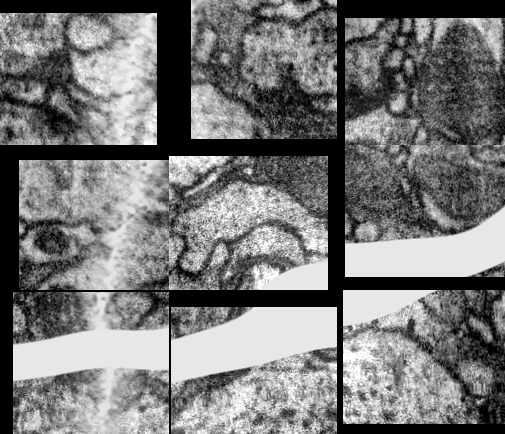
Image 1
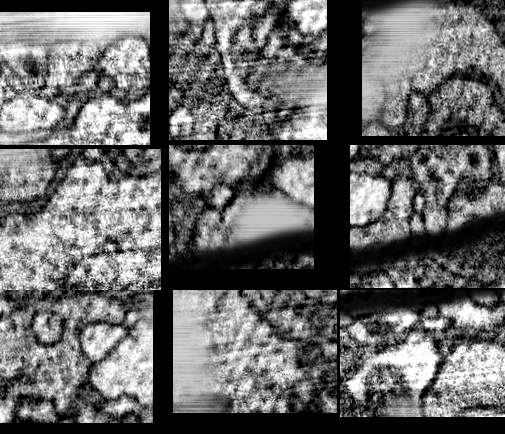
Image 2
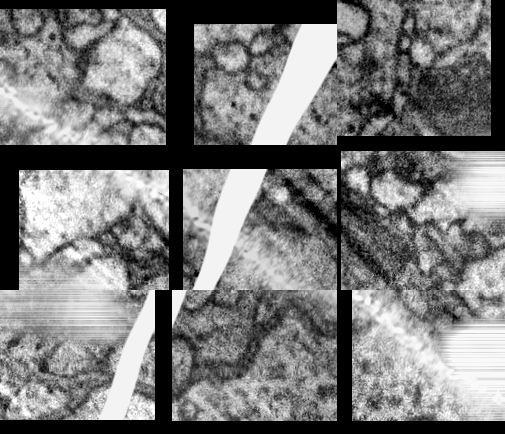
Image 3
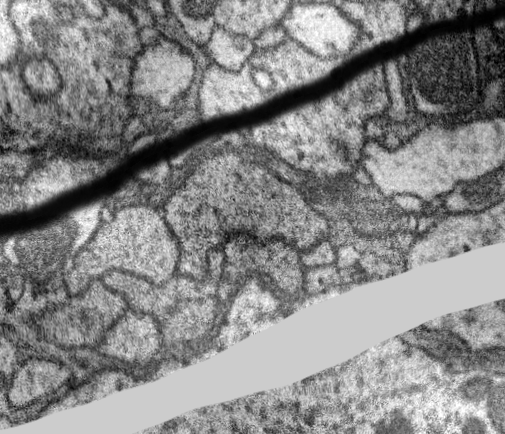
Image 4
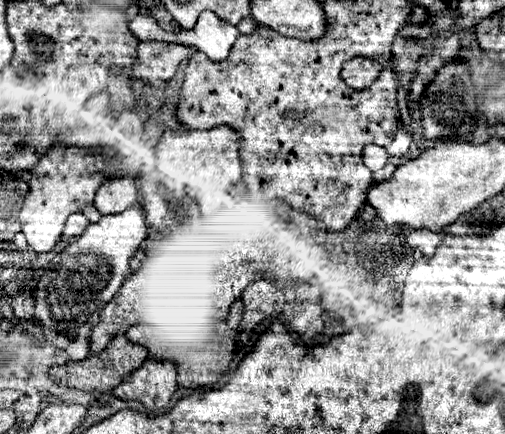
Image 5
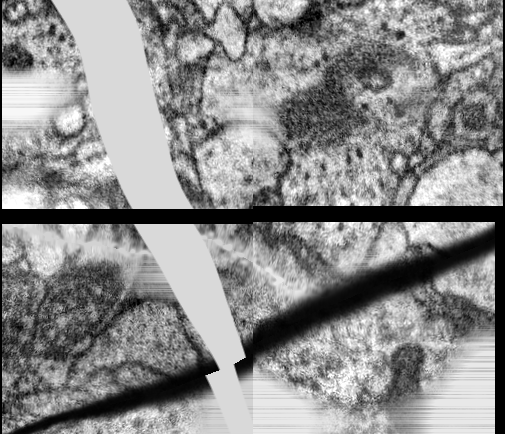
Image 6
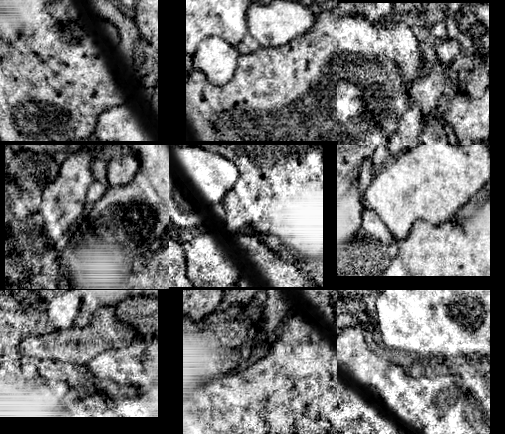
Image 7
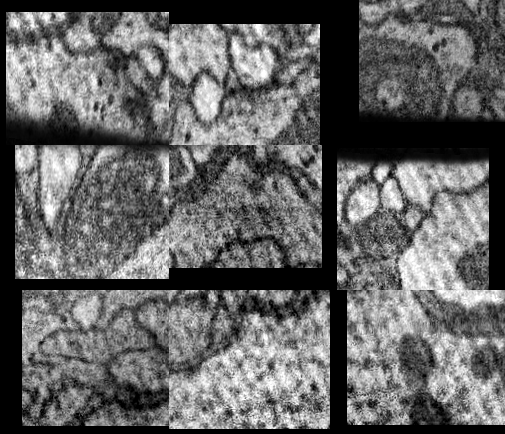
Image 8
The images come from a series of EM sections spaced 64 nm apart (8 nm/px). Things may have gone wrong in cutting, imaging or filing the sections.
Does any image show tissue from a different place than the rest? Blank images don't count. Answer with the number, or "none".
none

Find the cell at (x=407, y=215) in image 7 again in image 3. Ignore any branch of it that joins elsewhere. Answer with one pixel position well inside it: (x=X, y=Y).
(x=449, y=199)

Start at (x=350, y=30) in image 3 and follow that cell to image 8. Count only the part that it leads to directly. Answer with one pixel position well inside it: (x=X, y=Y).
(x=254, y=69)

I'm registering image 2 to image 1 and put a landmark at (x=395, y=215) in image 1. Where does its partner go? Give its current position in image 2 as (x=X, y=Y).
(x=209, y=100)

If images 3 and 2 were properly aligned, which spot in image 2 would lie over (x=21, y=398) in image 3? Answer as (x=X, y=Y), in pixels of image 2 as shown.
(x=13, y=112)

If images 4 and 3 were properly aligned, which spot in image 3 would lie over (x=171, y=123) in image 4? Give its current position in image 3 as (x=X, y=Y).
(x=135, y=115)

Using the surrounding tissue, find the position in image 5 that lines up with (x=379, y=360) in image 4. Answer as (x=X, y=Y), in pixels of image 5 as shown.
(x=387, y=347)

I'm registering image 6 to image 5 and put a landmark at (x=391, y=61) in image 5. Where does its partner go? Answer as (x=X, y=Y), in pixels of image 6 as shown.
(x=416, y=67)

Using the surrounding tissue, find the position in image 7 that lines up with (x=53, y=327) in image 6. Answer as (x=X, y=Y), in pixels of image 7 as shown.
(x=70, y=284)

